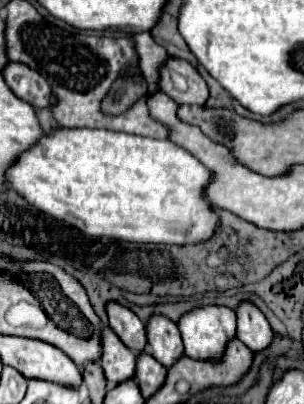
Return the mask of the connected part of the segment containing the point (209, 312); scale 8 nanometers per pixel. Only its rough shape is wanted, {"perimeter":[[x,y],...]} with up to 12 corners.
{"perimeter":[[224,305],[178,319],[188,357],[212,357],[236,335]]}

